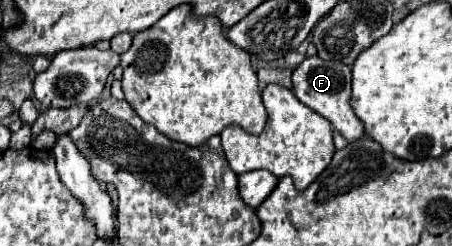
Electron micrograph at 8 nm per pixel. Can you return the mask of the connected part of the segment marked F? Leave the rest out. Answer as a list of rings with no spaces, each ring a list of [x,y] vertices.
[[[318,56],[312,58],[304,58],[304,62],[300,66],[296,66],[294,74],[292,74],[292,84],[294,84],[294,94],[296,98],[306,104],[308,108],[312,108],[314,112],[318,112],[320,116],[324,116],[326,120],[330,120],[330,124],[348,140],[358,140],[364,136],[364,126],[360,122],[360,118],[354,114],[352,106],[350,106],[350,90],[352,90],[352,70],[342,64],[342,62],[326,62]]]

